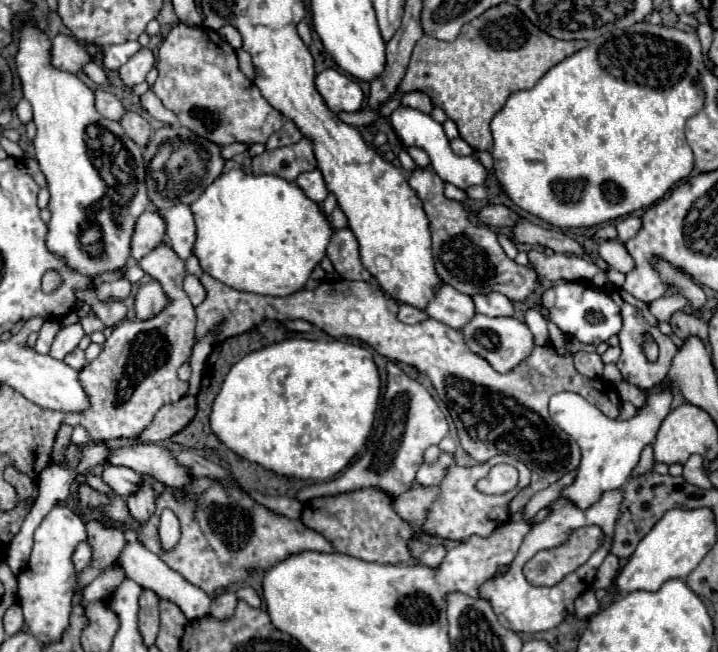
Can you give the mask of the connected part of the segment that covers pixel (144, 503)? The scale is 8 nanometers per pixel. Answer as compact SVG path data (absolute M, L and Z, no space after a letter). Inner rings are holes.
M148 482L142 484L138 494L128 496L128 508L130 508L130 514L140 524L146 524L152 518L152 514L154 514L154 492L152 492L152 486Z

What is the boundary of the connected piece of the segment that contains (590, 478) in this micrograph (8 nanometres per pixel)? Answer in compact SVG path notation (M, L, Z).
M662 386L660 390L650 388L646 390L646 404L632 416L630 420L612 420L604 416L594 404L584 400L576 392L558 392L550 398L548 412L558 428L562 428L568 436L576 438L580 450L582 450L582 462L578 466L578 478L574 484L564 488L562 496L572 500L580 508L592 506L602 492L616 490L624 482L628 482L630 472L640 460L640 454L644 446L652 444L656 438L656 432L670 412L672 406L672 388Z

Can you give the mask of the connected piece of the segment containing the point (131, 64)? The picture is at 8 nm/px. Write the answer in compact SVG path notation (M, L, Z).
M142 48L140 52L136 52L136 56L132 56L122 68L120 68L120 78L124 80L126 86L134 86L144 82L146 74L152 70L152 66L156 64L156 58L152 54L150 48Z

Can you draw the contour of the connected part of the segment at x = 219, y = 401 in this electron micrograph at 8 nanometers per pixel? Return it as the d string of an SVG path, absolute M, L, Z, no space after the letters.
M290 338L290 340L278 342L278 344L270 344L262 350L250 352L230 368L230 372L224 378L224 384L222 384L216 400L214 400L212 414L210 414L210 428L240 458L254 462L254 464L260 464L266 470L272 470L280 476L300 478L300 480L328 480L328 478L342 472L364 448L364 442L366 442L366 438L372 430L372 424L374 424L378 396L380 396L380 374L378 374L374 360L372 360L372 354L364 346L354 346L354 344L340 342L340 340L318 342L318 340L306 340L306 338Z

